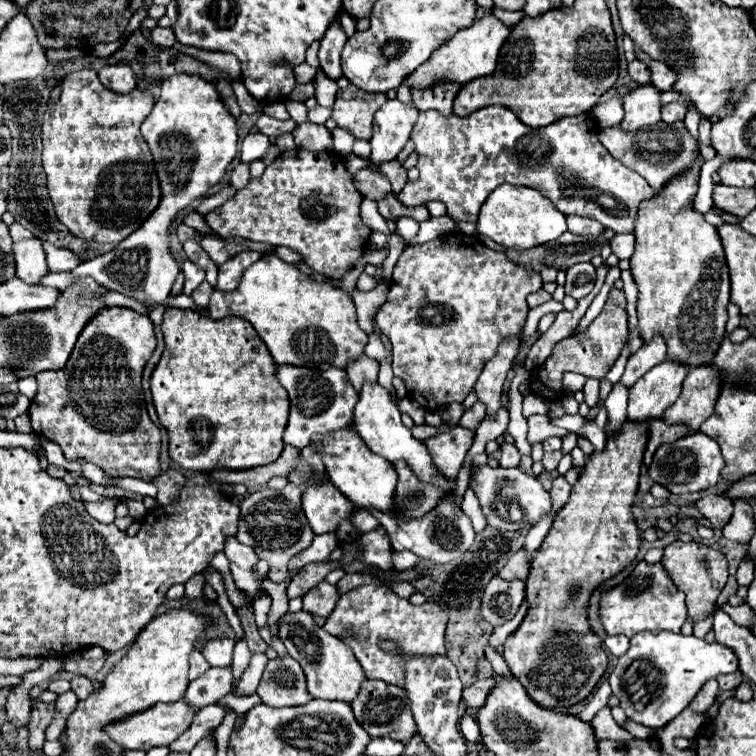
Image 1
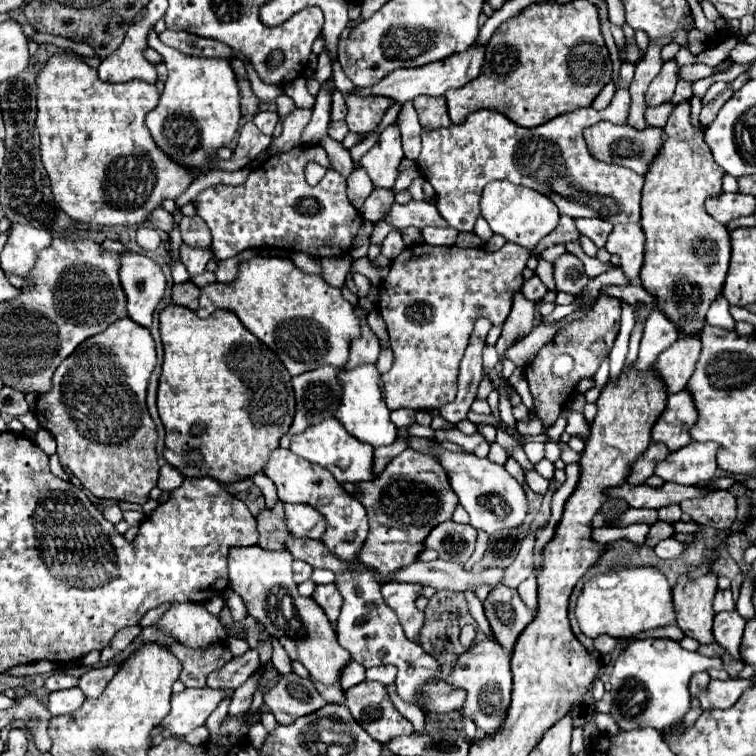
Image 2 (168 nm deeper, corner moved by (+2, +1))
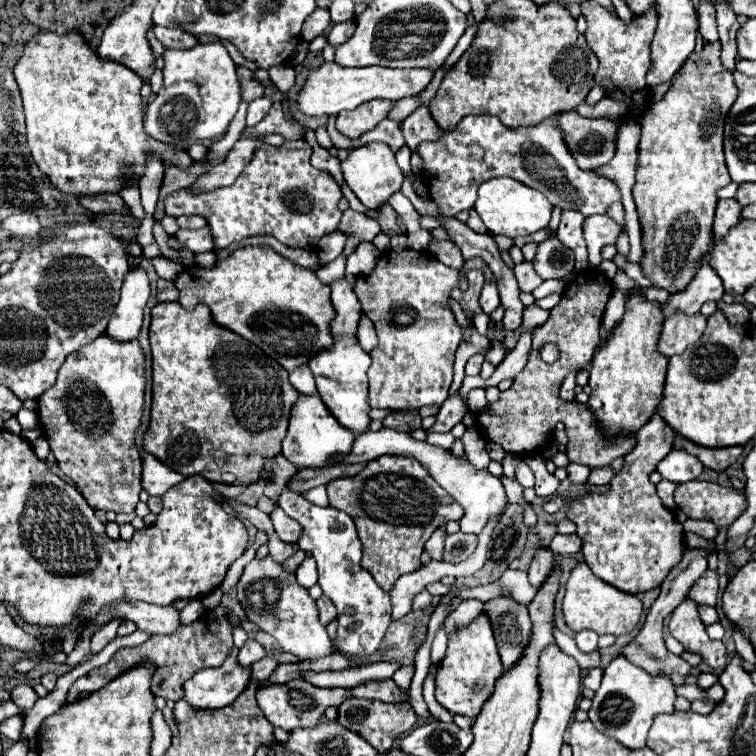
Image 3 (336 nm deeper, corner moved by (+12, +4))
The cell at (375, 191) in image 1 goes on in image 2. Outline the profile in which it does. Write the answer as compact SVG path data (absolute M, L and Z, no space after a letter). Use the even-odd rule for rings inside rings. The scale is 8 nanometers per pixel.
M374 188L370 198L366 198L364 206L360 208L360 212L370 222L382 220L382 216L390 210L390 204L394 204L394 192L388 188Z

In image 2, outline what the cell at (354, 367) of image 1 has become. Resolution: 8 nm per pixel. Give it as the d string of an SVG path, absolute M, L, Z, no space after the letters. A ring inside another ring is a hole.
M362 326L362 336L354 338L350 346L350 360L344 368L356 368L360 364L376 364L380 356L380 344L368 326Z

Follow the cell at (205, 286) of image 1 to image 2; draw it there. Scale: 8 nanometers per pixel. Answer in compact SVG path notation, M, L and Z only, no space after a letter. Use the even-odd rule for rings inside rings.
M188 280L184 284L176 284L172 288L172 302L174 304L196 310L198 308L198 298L200 298L200 288L192 280Z

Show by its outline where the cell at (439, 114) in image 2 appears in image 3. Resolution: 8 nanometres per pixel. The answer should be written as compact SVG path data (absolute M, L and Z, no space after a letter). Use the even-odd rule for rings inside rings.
M426 105L418 107L412 115L408 115L402 123L402 133L406 139L406 147L416 153L418 145L424 141L438 141L442 137L440 127L436 125L436 121L432 119L430 111Z

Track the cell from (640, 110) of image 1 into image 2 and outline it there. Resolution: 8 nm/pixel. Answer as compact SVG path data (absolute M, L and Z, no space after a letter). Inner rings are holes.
M674 60L664 62L660 74L650 82L650 86L646 90L646 106L648 108L656 108L674 96L674 88L678 82L676 72L678 72L678 66Z

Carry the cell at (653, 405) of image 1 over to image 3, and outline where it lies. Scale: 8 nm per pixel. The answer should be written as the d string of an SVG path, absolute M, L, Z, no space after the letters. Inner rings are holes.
M678 311L664 321L658 349L660 353L666 353L668 357L682 353L688 345L700 339L704 329L706 329L706 317L702 313L688 317Z

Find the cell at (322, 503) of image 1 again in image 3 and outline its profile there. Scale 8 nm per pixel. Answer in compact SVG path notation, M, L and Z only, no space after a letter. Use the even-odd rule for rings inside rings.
M280 507L272 511L270 519L272 519L274 531L276 531L276 535L278 535L280 541L284 541L284 543L296 543L298 541L298 537L300 537L300 525L296 521L292 521Z

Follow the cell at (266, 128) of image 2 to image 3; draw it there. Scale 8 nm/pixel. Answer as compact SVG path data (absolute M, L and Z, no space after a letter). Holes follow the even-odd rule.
M258 97L258 99L254 99L248 105L248 127L254 127L256 123L260 123L266 117L268 109L272 107L272 103L274 101L270 97Z

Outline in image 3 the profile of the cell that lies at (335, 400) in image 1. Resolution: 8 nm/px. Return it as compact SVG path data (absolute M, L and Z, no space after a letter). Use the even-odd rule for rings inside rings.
M300 365L296 367L292 373L290 373L290 381L292 385L298 389L300 395L316 395L316 383L314 383L314 377L308 369L308 365Z

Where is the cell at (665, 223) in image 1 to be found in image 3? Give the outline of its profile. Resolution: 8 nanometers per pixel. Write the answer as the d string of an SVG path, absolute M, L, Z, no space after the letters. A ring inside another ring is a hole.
M714 41L714 43L704 43L702 51L700 53L692 53L686 63L682 65L682 69L676 73L676 77L670 81L670 89L668 93L656 101L656 103L650 103L648 111L644 113L642 117L642 135L640 135L640 145L638 145L638 167L636 167L636 183L634 183L634 201L636 201L636 207L638 207L638 215L640 215L640 223L642 223L642 245L644 245L644 259L640 261L640 267L644 271L644 275L656 285L656 287L664 287L672 293L678 293L680 289L684 289L684 285L688 285L688 281L692 279L692 273L696 273L696 267L704 261L704 257L708 255L710 247L712 247L712 223L714 223L714 209L716 209L716 203L718 203L718 197L716 197L716 191L720 187L726 187L732 179L728 175L728 169L726 169L726 161L724 161L724 121L728 117L728 111L732 107L732 103L736 101L738 97L738 89L734 85L734 77L732 77L732 71L724 69L722 63L720 63L720 47L722 43L720 41Z

